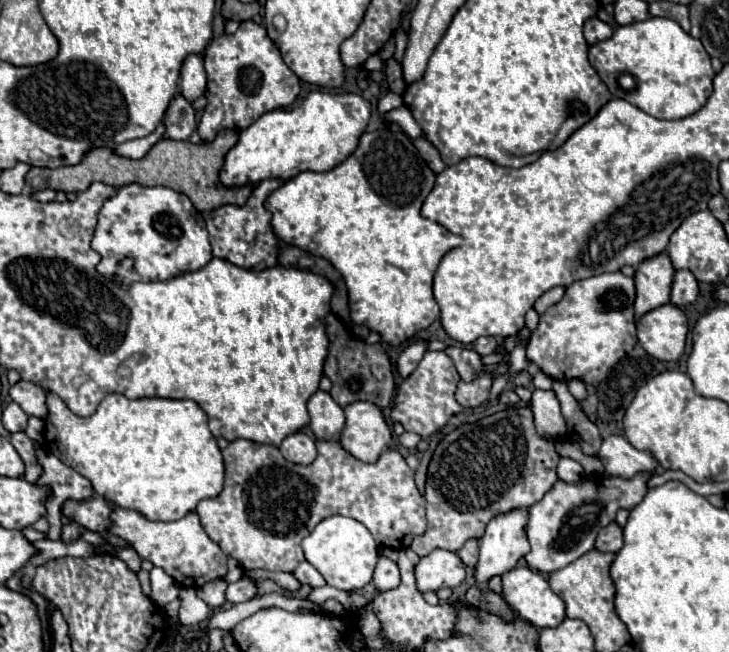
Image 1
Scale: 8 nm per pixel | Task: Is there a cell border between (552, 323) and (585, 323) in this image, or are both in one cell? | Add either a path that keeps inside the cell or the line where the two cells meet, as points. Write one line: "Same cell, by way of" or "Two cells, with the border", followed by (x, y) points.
Same cell, by way of (568, 323)

